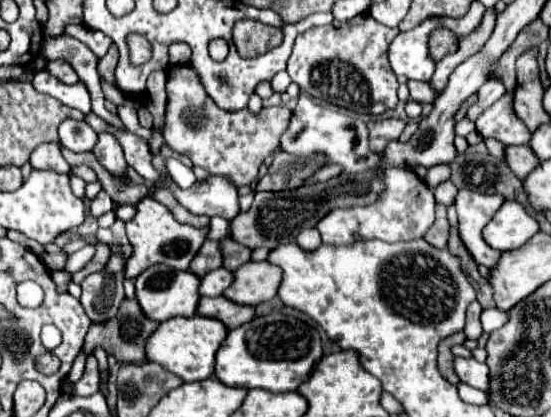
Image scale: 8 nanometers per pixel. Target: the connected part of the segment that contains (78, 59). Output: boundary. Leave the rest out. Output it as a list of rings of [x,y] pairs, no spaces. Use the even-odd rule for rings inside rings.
[[[67,34],[55,36],[55,38],[47,38],[41,44],[41,56],[45,60],[65,60],[73,66],[73,70],[77,72],[77,76],[81,78],[81,82],[89,88],[91,94],[91,106],[93,112],[97,116],[101,116],[103,120],[107,120],[109,124],[123,128],[121,120],[115,118],[113,114],[107,112],[107,108],[103,106],[105,102],[105,94],[101,90],[101,82],[99,82],[99,74],[97,74],[97,56],[77,38],[71,38]]]

